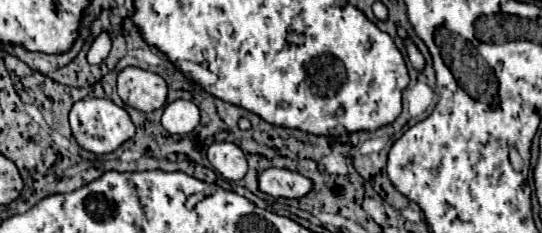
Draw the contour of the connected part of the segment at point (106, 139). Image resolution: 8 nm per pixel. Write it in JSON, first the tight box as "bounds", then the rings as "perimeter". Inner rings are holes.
{"bounds":[70,98,134,154],"perimeter":[[[86,98],[72,106],[70,110],[70,128],[76,138],[76,142],[94,154],[108,154],[114,152],[118,146],[122,146],[126,140],[134,136],[134,124],[128,116],[128,112],[120,106],[116,106],[112,100],[104,98]]]}

